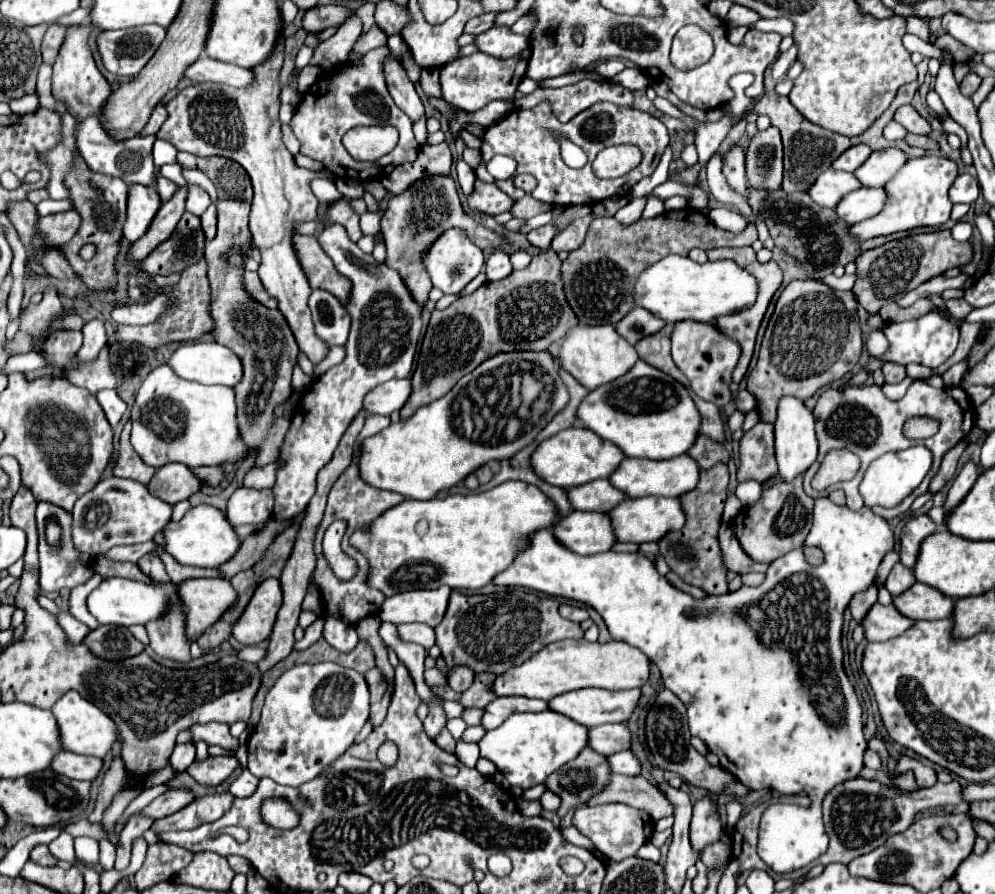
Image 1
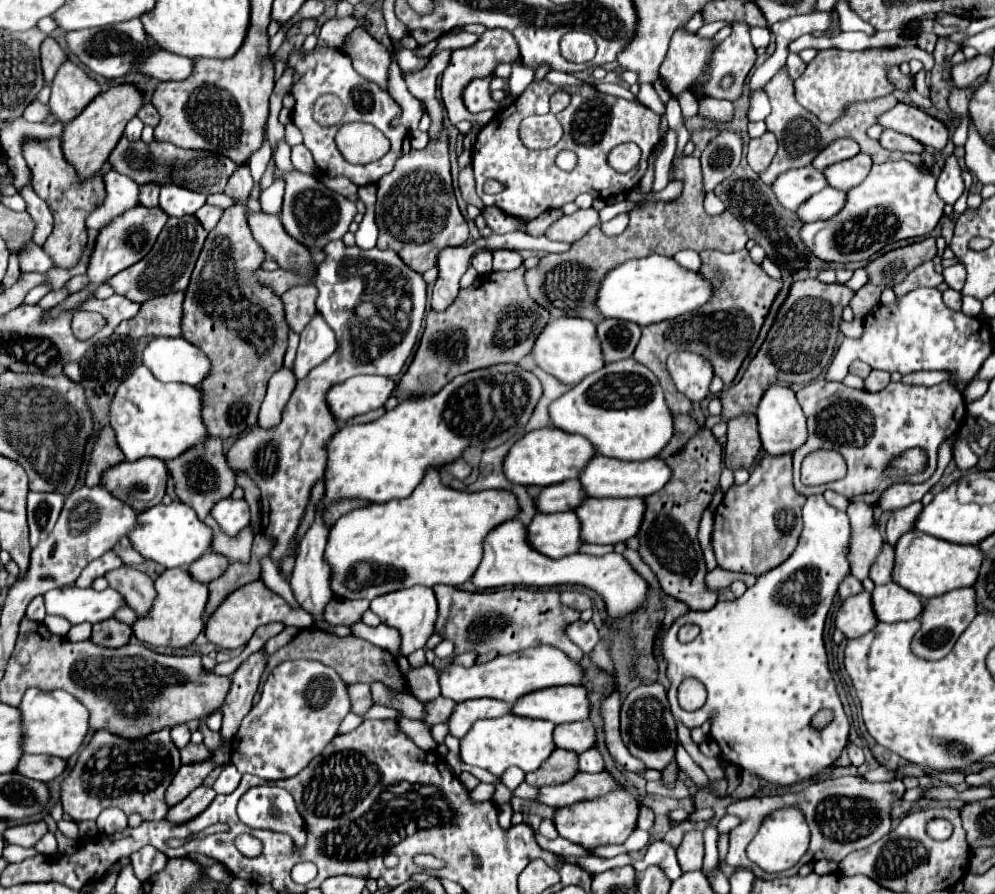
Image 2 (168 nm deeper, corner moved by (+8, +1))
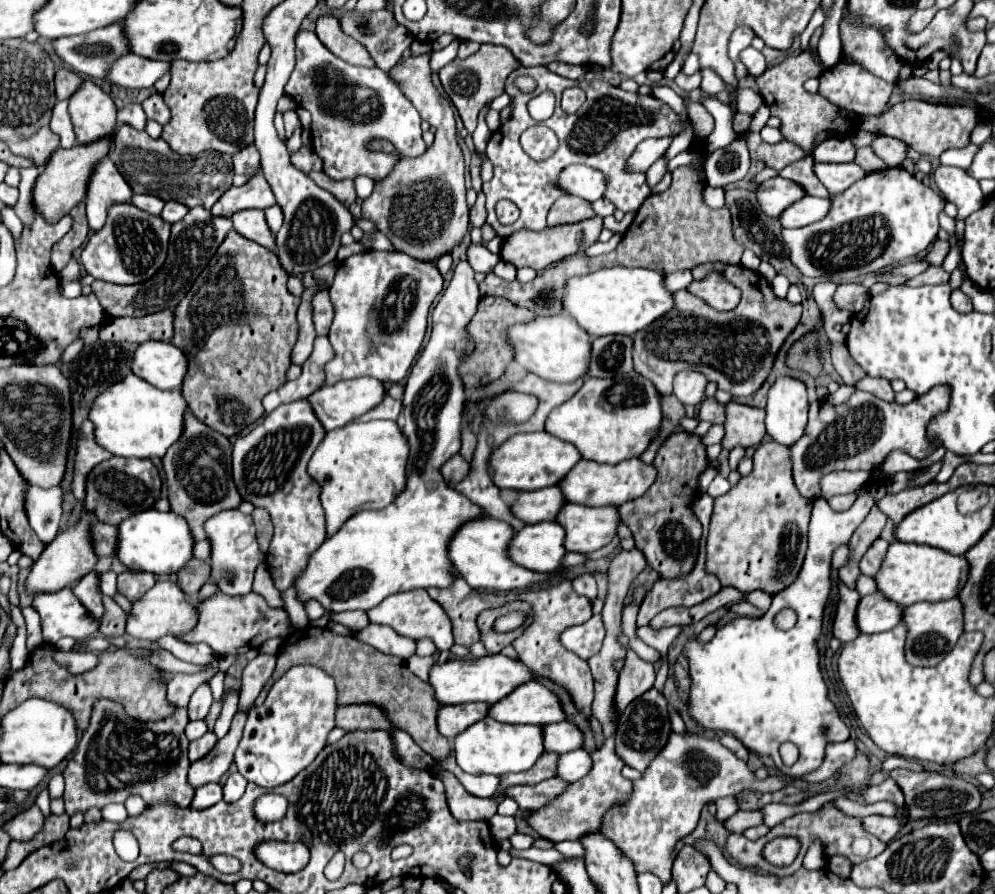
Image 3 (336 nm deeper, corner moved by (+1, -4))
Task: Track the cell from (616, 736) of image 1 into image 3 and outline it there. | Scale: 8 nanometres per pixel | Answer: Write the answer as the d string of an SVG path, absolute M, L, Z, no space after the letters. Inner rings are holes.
M558 722L544 726L546 752L562 754L562 752L574 752L574 748L582 748L582 746L584 746L584 734L576 724Z

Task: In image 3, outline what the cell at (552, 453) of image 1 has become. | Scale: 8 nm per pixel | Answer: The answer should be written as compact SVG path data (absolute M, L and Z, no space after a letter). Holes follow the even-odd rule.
M534 432L534 434L516 434L506 440L500 448L496 448L490 456L490 464L494 468L494 484L498 488L516 488L516 490L542 490L548 486L560 484L562 476L574 468L582 460L582 454L574 444L564 442L548 432Z

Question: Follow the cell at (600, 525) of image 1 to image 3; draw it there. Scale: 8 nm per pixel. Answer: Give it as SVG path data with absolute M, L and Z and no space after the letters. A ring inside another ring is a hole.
M558 522L528 524L514 534L510 542L510 556L524 568L538 572L552 572L560 566L566 548L562 548L566 530Z

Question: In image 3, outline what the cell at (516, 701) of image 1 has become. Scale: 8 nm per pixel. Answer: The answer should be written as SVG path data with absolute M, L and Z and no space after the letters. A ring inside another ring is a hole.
M472 702L472 704L458 704L458 706L442 706L438 712L438 730L452 740L458 732L464 732L466 726L486 718L490 704L486 702Z

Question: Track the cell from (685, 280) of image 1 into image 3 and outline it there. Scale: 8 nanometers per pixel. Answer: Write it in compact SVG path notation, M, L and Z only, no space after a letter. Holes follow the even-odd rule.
M604 268L568 280L564 294L564 310L594 338L608 334L634 336L638 330L650 326L658 316L670 312L670 308L674 308L674 294L666 288L664 274L648 268Z

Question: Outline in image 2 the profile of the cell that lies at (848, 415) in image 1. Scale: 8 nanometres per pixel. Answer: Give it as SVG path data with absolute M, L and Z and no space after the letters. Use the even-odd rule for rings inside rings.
M817 379L797 391L797 401L807 417L807 441L793 451L793 483L801 495L823 493L827 489L837 491L849 501L865 501L875 505L881 493L897 482L922 483L927 481L937 467L939 445L959 431L959 423L965 419L965 399L951 381L943 381L933 387L891 383L879 393L865 389L849 389L843 383L829 383ZM921 447L927 453L927 467L920 474L905 478L885 477L885 469L897 455L907 449ZM817 449L833 449L843 455L847 463L847 475L843 481L823 487L805 487L799 481L799 467L805 455Z

